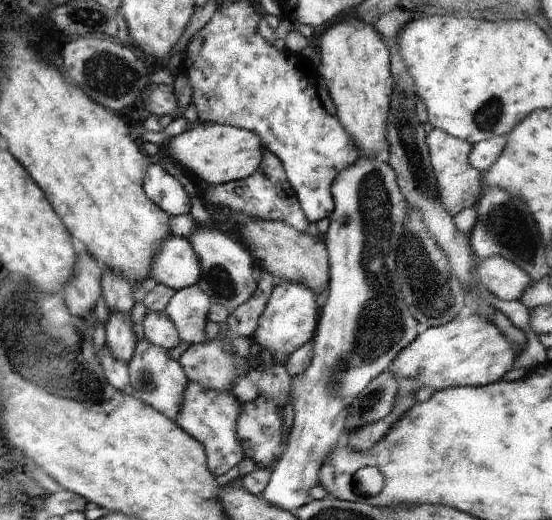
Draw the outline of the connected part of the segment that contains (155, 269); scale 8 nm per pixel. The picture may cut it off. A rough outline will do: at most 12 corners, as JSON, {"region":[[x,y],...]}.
{"region":[[168,235],[148,278],[174,291],[196,284],[200,262],[190,242]]}

